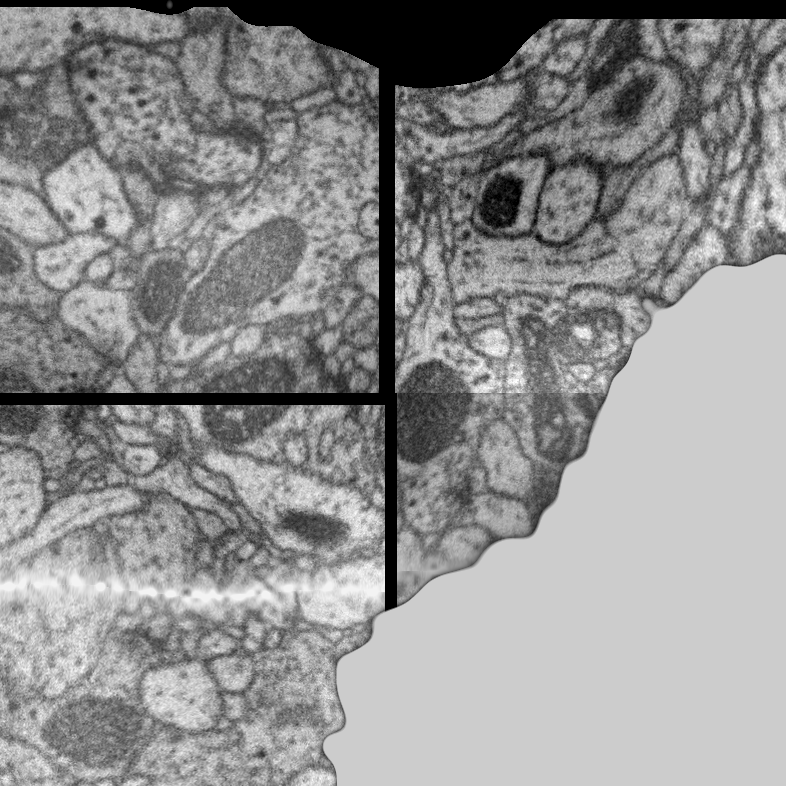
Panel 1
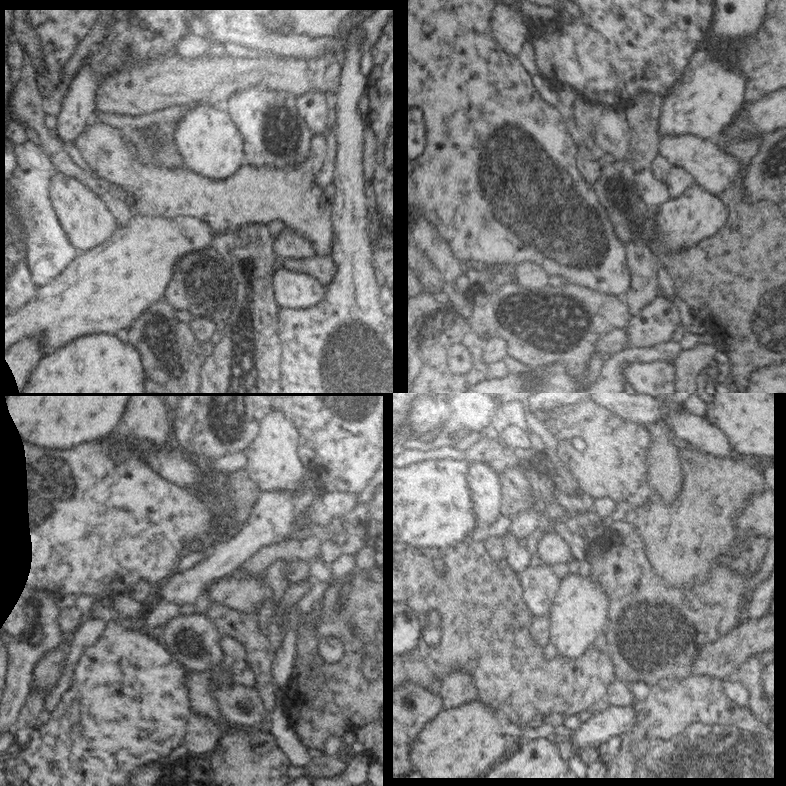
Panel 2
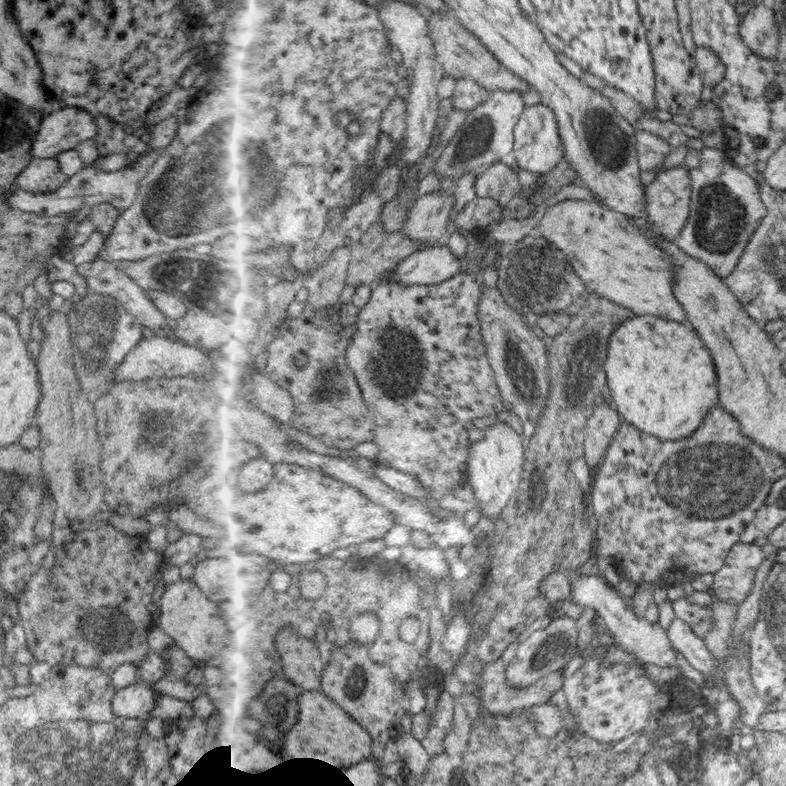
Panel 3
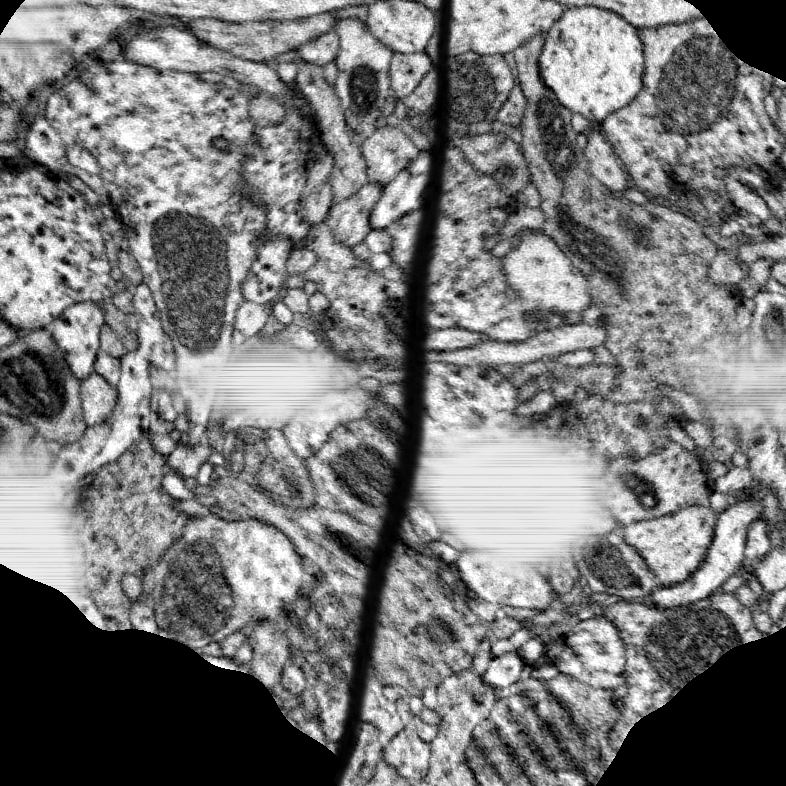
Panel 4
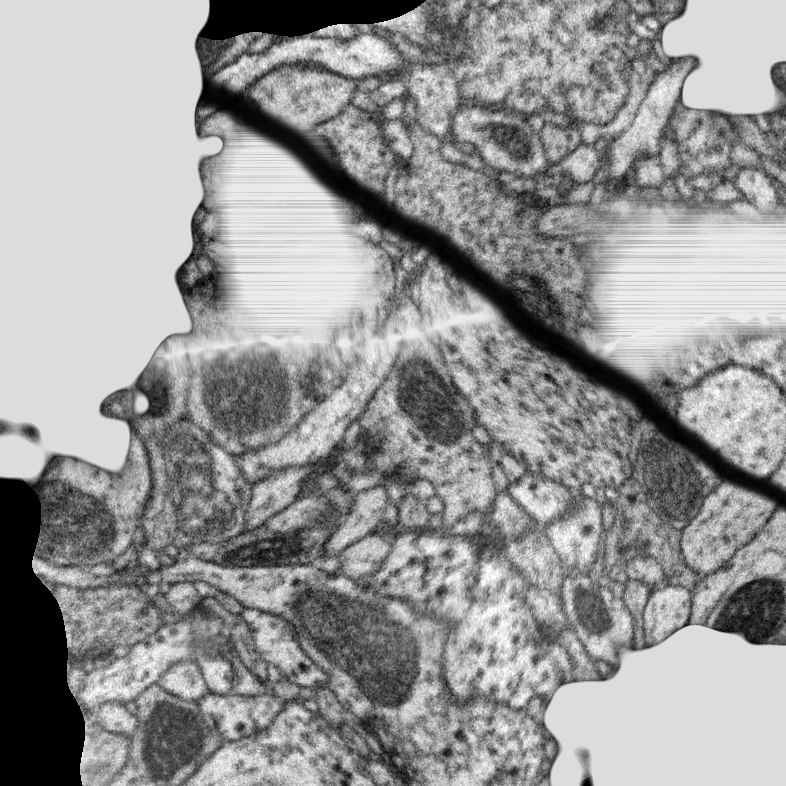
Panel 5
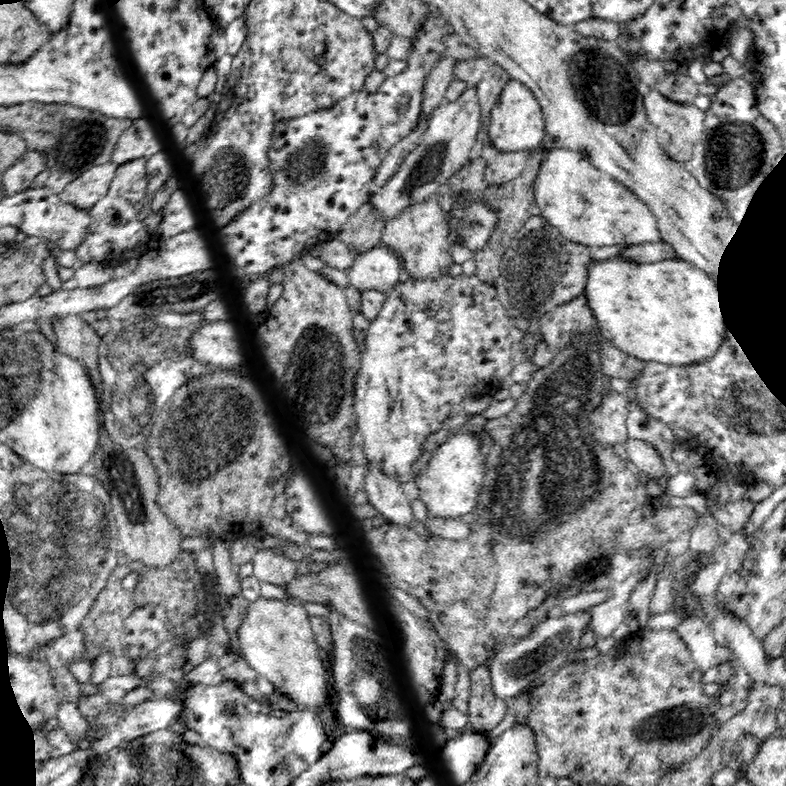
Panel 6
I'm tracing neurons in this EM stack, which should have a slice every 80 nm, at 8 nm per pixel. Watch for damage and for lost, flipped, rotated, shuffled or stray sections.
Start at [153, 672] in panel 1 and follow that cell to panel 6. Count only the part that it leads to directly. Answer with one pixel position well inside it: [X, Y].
[274, 638]

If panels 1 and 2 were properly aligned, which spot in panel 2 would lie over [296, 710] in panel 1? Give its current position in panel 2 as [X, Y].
[493, 639]

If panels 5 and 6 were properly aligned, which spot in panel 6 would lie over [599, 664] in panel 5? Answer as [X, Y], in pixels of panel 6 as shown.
[444, 98]

